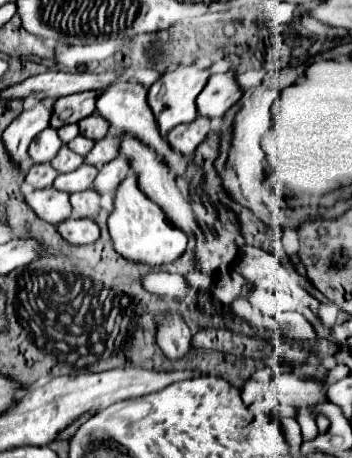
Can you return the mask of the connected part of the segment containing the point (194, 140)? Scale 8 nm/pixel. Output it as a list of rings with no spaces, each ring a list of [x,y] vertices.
[[[197,116],[189,124],[175,126],[167,134],[167,140],[181,154],[193,154],[195,148],[205,140],[205,136],[209,134],[209,130],[211,130],[211,120],[209,118],[203,118],[203,116]]]

